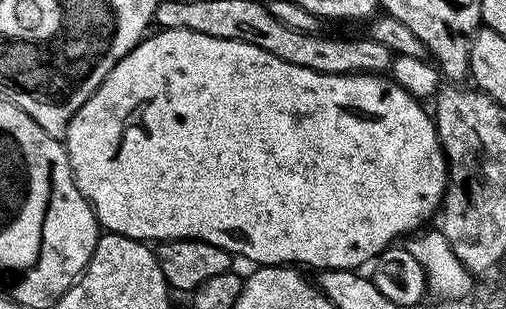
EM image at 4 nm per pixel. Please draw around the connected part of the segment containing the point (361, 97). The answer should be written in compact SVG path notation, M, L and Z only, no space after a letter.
M160 29L156 34L145 36L144 40L130 50L114 68L108 72L103 83L92 92L90 99L82 103L82 107L70 119L68 130L63 135L62 144L68 151L68 162L72 168L72 178L76 180L78 191L92 205L96 212L96 219L101 230L109 233L117 233L123 237L129 237L135 241L145 243L163 243L166 241L201 241L210 243L214 247L222 247L227 253L235 255L237 258L245 257L248 261L256 261L257 266L261 265L286 265L289 267L305 267L313 265L316 271L326 269L355 269L359 270L360 265L367 261L375 262L385 249L397 244L396 237L401 239L423 230L429 224L428 221L439 214L444 203L444 192L448 190L448 161L444 158L444 149L440 146L440 140L436 134L436 123L431 112L423 109L421 102L412 94L407 93L401 85L384 75L374 73L319 73L310 67L298 67L294 63L286 63L270 51L262 51L262 47L254 47L250 43L242 43L234 39L218 39L210 35L202 35L198 31L189 29Z

